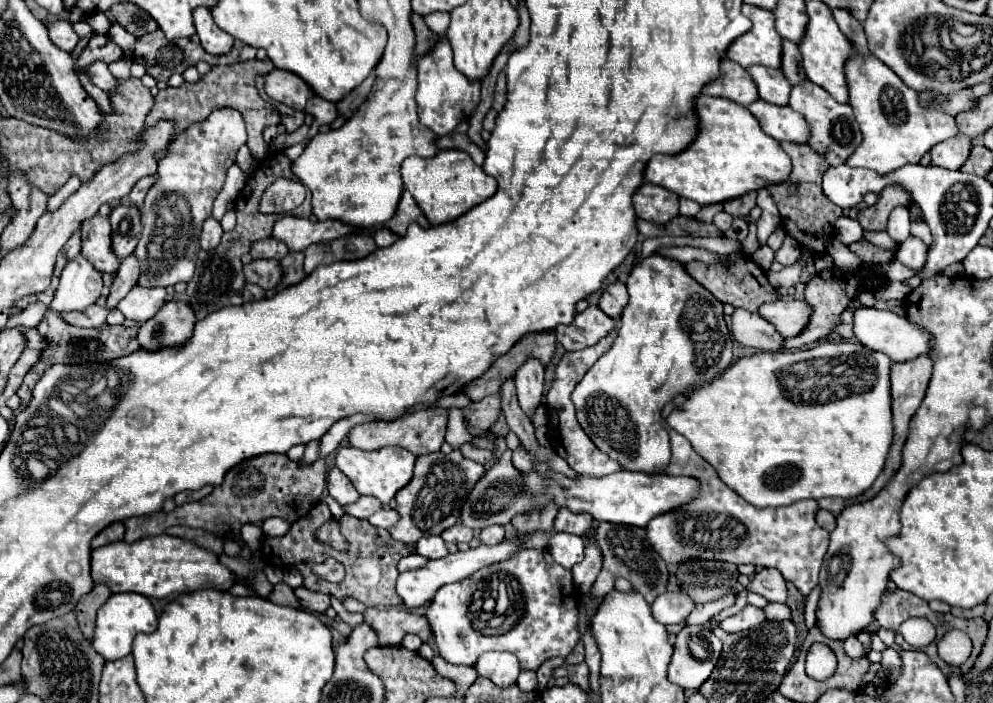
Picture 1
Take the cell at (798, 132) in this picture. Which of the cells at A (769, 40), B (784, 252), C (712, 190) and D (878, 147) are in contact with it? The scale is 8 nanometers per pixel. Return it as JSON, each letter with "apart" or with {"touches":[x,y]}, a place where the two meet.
{"A":"apart","B":"apart","C":{"touches":[760,126]},"D":"apart"}

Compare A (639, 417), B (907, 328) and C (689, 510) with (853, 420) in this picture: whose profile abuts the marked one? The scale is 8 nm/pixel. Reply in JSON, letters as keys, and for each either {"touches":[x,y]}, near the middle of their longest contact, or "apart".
{"A":{"touches":[712,381]},"B":{"touches":[875,350]},"C":{"touches":[724,481]}}

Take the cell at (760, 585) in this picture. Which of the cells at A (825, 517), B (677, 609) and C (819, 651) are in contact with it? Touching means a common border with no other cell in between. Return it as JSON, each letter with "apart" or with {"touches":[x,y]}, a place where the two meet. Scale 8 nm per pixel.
{"A":"apart","B":"apart","C":"apart"}

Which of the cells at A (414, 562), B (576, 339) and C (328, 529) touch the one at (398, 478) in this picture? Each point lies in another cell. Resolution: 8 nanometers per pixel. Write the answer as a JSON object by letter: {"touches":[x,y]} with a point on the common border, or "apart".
{"A":"apart","B":"apart","C":"apart"}

